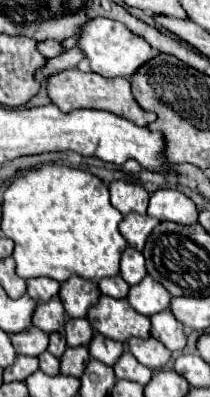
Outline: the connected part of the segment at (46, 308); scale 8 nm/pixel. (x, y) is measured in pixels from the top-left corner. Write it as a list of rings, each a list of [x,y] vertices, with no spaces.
[[[52,297],[52,301],[46,301],[44,305],[36,305],[36,313],[32,315],[32,323],[42,329],[44,333],[60,331],[66,323],[66,311],[60,301],[60,297]]]

